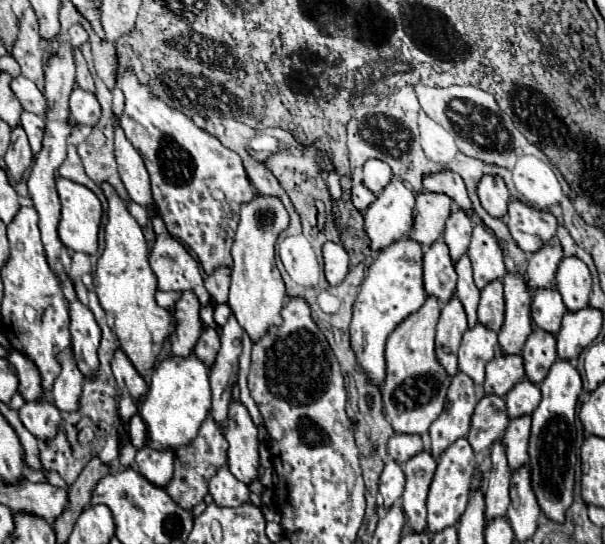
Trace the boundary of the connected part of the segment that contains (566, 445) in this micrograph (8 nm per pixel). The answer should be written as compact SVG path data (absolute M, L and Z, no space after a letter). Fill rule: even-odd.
M557 359L549 375L541 381L541 403L533 411L531 441L529 441L529 465L533 471L533 491L541 511L551 521L563 521L565 511L573 503L573 473L575 473L575 407L581 393L581 375L567 359Z

